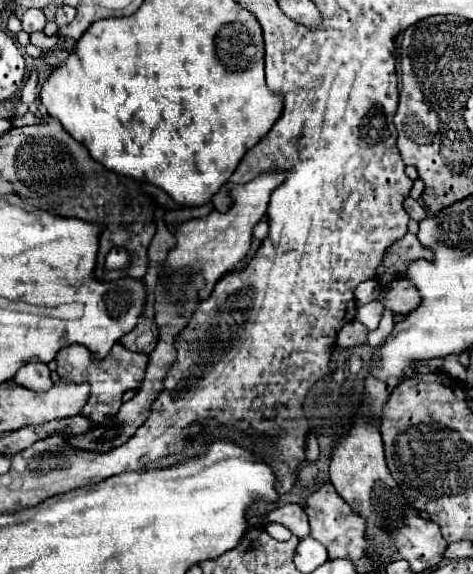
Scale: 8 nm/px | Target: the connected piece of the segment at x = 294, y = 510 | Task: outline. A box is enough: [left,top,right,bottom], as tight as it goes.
[256,503,310,539]

